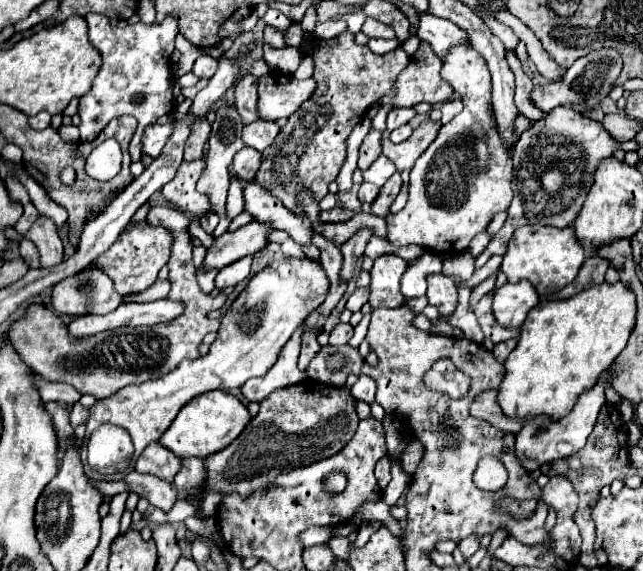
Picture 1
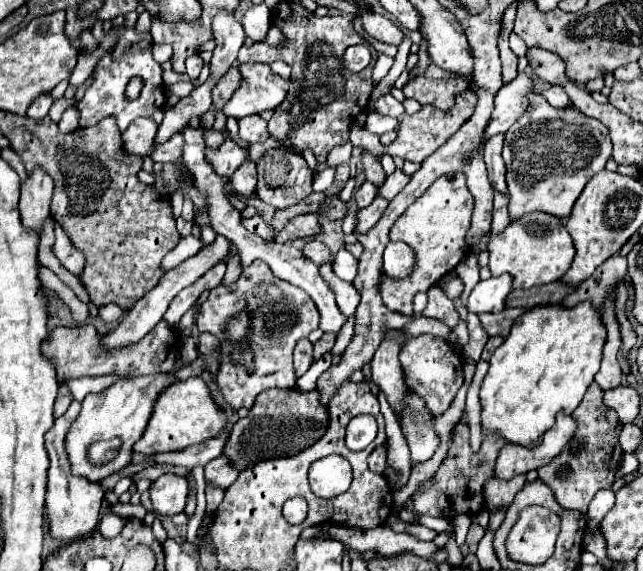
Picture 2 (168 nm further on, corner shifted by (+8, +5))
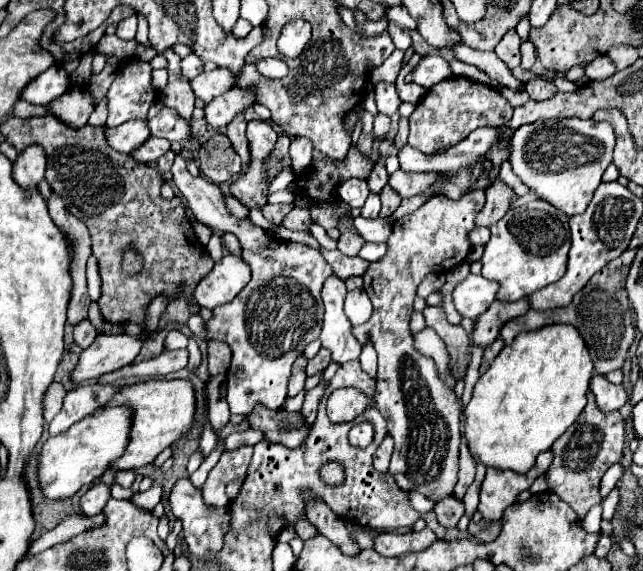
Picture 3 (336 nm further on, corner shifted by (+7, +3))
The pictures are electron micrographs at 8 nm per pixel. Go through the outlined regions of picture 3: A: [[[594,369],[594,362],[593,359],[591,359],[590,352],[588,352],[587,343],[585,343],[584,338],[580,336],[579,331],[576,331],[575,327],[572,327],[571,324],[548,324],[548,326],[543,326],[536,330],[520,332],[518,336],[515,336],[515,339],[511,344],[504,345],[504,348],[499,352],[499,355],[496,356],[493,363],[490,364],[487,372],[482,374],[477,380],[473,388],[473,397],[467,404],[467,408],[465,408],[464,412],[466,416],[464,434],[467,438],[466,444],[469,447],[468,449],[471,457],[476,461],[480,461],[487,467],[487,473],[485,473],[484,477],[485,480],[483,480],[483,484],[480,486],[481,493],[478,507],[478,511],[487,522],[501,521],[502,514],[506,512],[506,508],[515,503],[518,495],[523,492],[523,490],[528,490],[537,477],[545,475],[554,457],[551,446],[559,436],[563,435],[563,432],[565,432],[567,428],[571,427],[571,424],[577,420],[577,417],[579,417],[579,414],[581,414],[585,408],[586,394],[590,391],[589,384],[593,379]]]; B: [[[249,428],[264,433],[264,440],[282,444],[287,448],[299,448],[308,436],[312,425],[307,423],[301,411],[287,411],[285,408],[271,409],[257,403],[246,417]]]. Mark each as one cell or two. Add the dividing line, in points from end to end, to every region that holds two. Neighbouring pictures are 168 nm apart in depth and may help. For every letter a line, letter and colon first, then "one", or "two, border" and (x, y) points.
A: two, border (550, 449), (541, 451), (533, 465), (524, 472), (487, 467)
B: one

